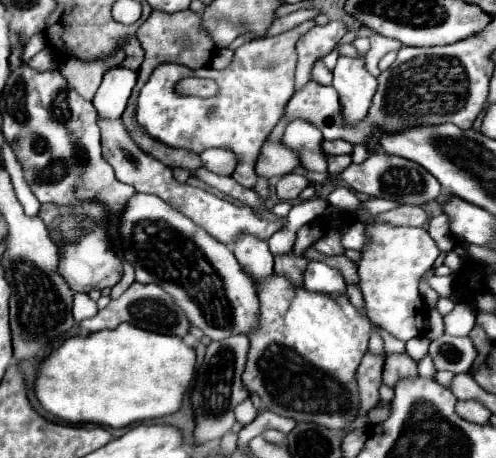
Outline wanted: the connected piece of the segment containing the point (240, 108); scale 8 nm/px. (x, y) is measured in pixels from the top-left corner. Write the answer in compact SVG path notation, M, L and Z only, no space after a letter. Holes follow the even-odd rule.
M303 22L289 32L277 34L273 38L253 40L235 50L235 60L225 70L215 68L199 68L191 70L181 64L165 62L159 64L147 84L139 92L137 100L137 122L145 128L145 132L171 148L185 150L207 150L207 148L231 148L239 156L239 166L233 172L233 178L245 188L255 186L255 160L259 150L279 118L283 116L283 108L287 100L293 96L295 88L295 64L297 52L295 42L313 28L315 22ZM187 76L213 78L219 86L219 94L215 98L197 98L197 96L181 96L175 92L179 80Z

